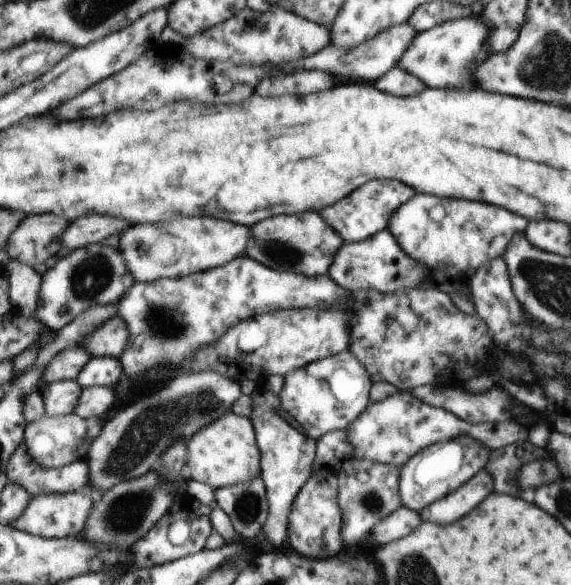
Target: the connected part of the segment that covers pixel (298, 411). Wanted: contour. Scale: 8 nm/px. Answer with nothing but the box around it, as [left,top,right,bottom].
[278,352,373,440]

